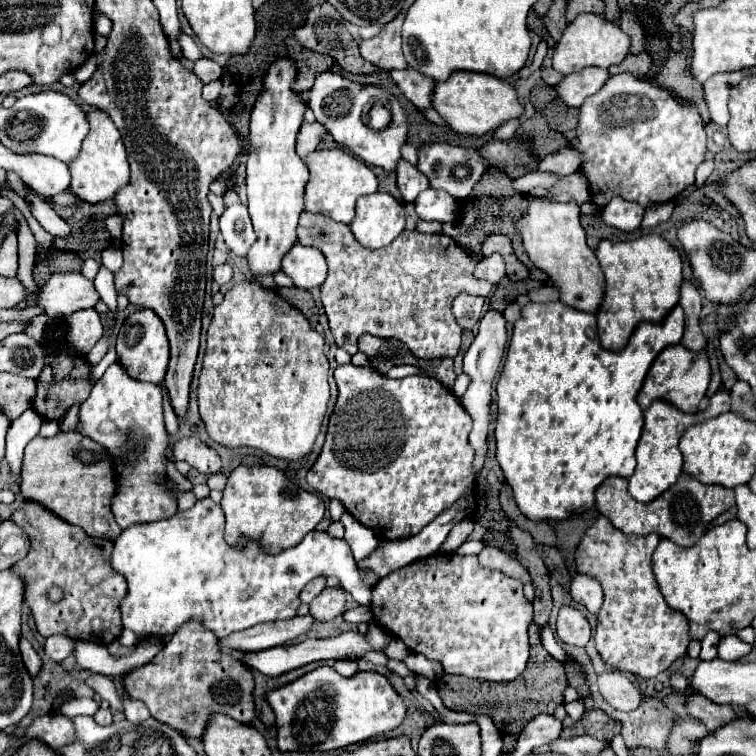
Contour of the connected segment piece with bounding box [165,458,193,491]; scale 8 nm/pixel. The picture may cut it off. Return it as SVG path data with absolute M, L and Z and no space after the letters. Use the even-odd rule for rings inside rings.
M167 458L167 460L165 460L165 466L167 475L171 478L171 480L173 480L173 482L175 482L175 484L177 484L179 490L187 491L193 488L193 485L188 480L188 478L177 471L175 464L173 464L173 460L171 460L171 458Z

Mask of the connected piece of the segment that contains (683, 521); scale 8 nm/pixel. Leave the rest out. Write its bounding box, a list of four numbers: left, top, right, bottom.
[595,474,735,546]

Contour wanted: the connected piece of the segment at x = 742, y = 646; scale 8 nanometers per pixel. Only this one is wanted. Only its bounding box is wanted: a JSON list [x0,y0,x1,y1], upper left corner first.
[719,636,751,660]

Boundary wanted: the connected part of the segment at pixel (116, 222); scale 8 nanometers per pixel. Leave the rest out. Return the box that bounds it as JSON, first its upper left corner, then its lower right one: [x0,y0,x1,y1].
[105,214,123,240]

